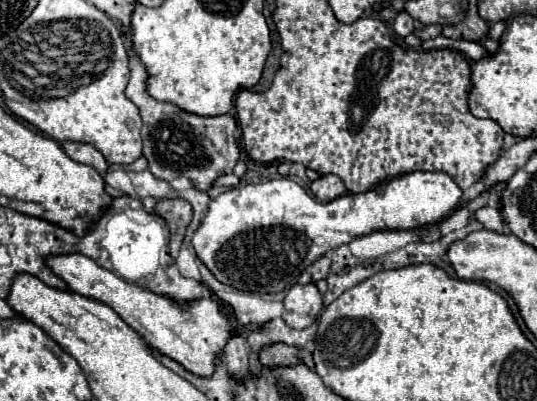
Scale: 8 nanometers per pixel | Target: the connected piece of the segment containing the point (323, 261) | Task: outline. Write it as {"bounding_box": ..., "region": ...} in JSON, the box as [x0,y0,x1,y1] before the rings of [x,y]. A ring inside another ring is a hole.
{"bounding_box":[311,256,329,282],"region":[[[323,256],[323,258],[319,258],[317,262],[313,262],[311,264],[311,278],[313,278],[313,282],[317,282],[317,280],[325,280],[327,278],[327,274],[329,274],[329,258],[327,256]]]}

